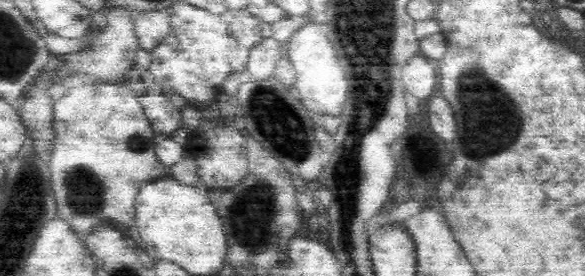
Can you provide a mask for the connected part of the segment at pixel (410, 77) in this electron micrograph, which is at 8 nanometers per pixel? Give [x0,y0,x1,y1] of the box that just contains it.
[399,56,436,100]

